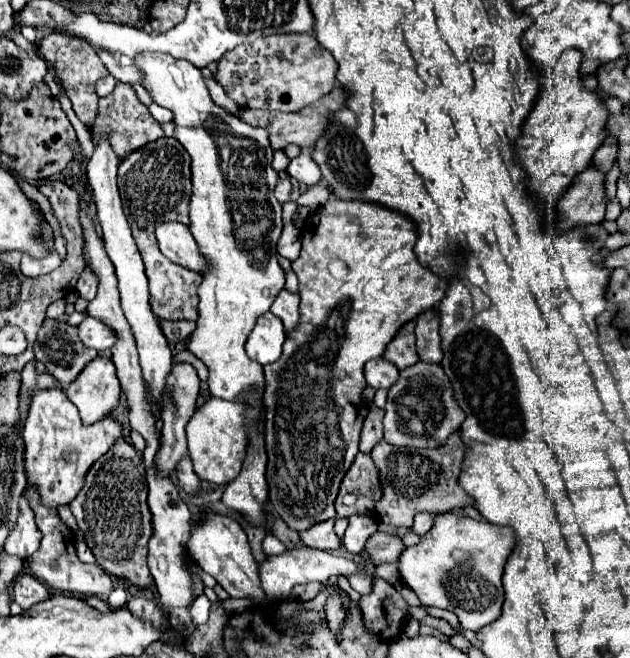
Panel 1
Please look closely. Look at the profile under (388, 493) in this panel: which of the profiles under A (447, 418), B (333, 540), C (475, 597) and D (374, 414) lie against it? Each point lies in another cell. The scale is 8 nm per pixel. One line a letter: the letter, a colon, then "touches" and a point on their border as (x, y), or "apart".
A: touches (416, 446)
B: apart
C: touches (443, 513)
D: touches (375, 444)

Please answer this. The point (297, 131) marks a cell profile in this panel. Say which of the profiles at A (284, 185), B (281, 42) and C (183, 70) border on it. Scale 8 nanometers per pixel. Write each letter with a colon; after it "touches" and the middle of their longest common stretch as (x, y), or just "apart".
A: apart
B: touches (289, 112)
C: touches (256, 127)

